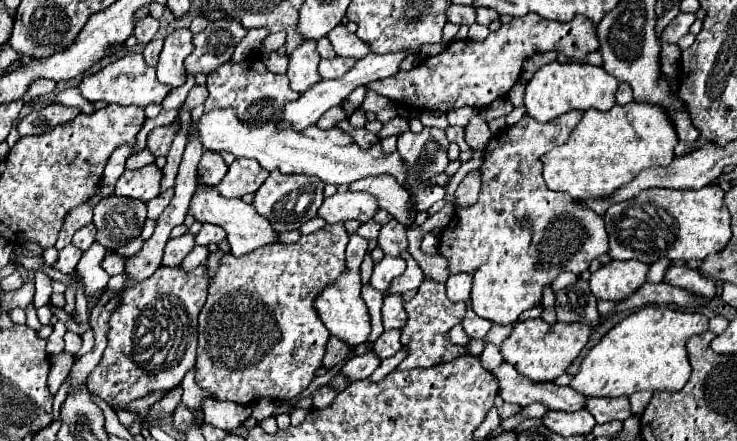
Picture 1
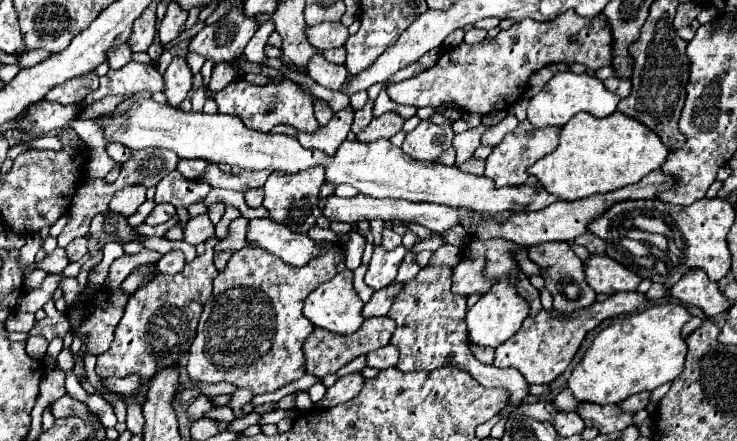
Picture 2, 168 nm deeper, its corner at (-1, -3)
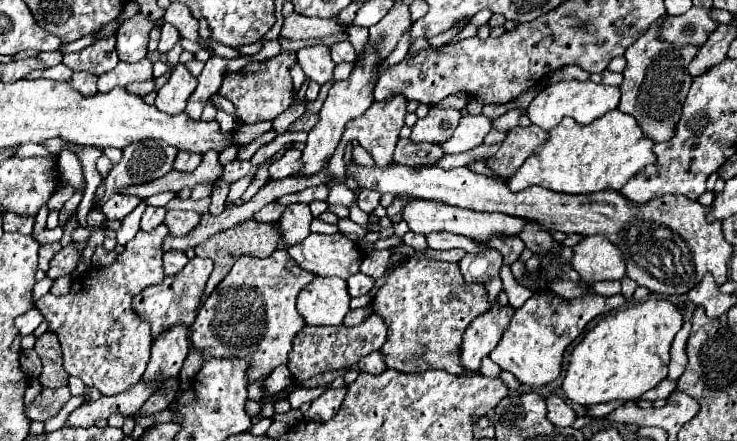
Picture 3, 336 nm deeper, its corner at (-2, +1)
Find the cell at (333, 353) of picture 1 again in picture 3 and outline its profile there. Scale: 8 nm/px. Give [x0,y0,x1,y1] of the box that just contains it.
[288,314,386,384]

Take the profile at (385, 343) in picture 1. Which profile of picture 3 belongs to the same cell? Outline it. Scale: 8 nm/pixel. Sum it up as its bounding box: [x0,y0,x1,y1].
[358,352,386,376]

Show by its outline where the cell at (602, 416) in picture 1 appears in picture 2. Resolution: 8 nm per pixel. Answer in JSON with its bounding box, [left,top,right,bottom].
[619,392,649,414]

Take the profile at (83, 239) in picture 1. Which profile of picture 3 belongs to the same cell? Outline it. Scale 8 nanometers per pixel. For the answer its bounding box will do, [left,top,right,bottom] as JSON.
[46,244,78,280]

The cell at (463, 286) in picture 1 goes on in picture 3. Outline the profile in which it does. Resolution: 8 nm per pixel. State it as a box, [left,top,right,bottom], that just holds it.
[460,250,502,284]

